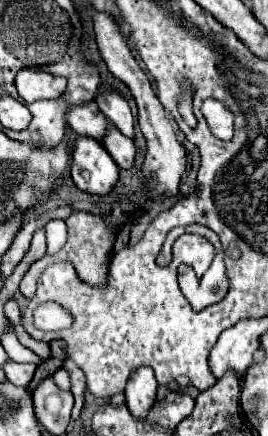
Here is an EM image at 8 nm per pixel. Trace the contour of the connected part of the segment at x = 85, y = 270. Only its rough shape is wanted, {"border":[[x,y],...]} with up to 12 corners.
{"border":[[74,210],[68,242],[30,266],[20,282],[26,298],[54,260],[74,264],[90,286],[104,286],[114,232],[102,216]]}

